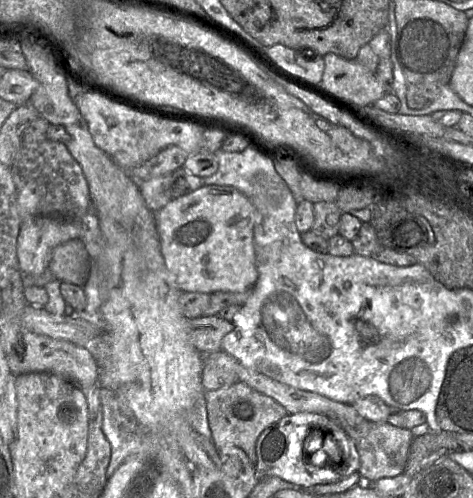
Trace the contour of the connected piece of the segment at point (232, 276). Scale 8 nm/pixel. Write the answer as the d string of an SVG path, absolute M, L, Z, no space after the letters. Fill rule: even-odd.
M203 185L171 199L154 216L165 265L181 291L212 294L253 289L259 276L253 240L256 207L243 193L229 186Z

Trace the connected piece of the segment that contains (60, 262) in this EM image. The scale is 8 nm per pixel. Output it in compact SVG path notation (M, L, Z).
M81 238L70 239L57 246L48 269L57 280L84 288L91 273L91 258Z

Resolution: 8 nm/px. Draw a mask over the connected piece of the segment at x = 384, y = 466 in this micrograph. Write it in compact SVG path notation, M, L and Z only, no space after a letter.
M364 420L358 427L341 426L354 442L360 457L361 477L367 482L404 474L411 443L414 440L409 429L398 428L389 422Z

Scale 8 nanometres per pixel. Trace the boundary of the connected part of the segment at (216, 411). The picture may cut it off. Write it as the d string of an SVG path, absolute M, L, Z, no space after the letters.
M242 381L217 390L205 391L205 400L212 440L218 450L228 445L254 450L259 435L268 426L289 414L277 401Z

